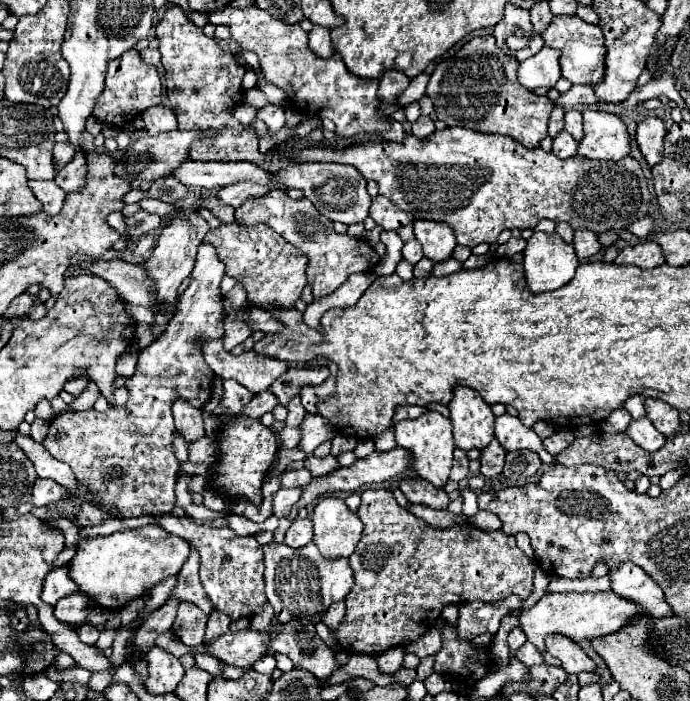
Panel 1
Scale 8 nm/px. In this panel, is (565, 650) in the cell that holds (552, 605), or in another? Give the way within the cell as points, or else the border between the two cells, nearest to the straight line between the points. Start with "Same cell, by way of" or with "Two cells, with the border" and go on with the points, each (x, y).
Two cells, with the border (545, 651), (545, 639), (549, 637), (550, 634), (563, 634), (563, 637), (571, 638), (571, 641), (578, 643)

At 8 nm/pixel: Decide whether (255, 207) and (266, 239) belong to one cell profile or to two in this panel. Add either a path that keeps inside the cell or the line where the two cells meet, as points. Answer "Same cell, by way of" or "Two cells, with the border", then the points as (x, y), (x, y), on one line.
Two cells, with the border (235, 221), (237, 225), (242, 226), (255, 226), (259, 223), (268, 225), (304, 253)

